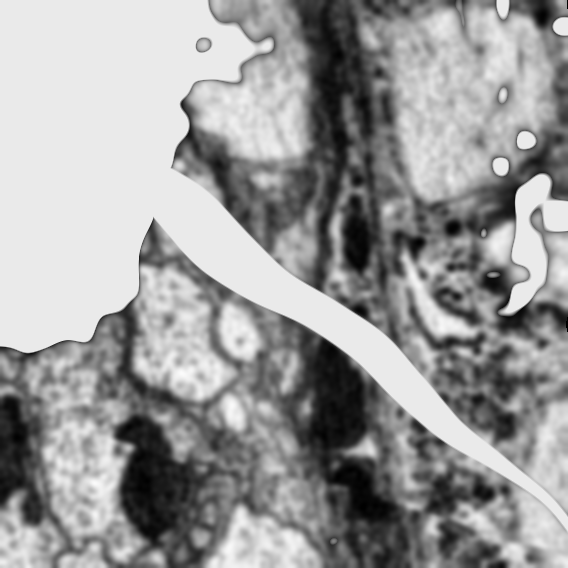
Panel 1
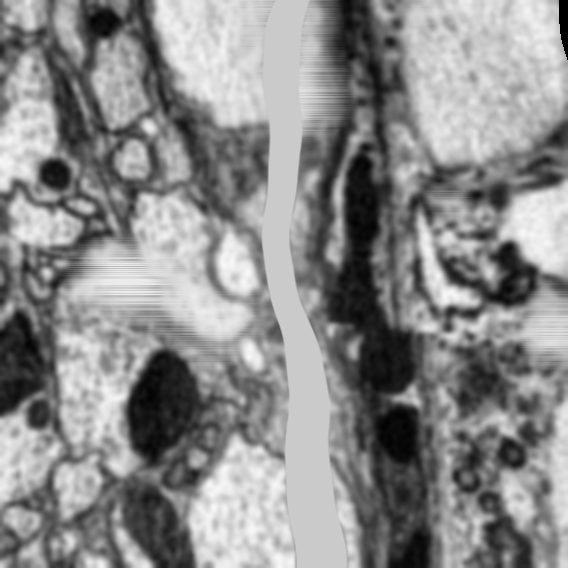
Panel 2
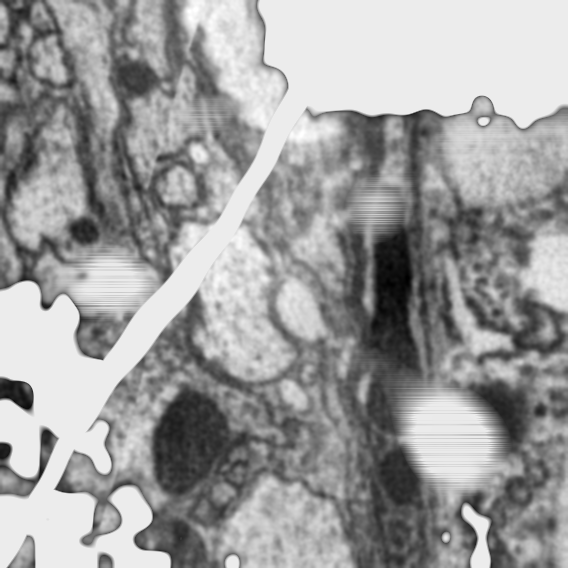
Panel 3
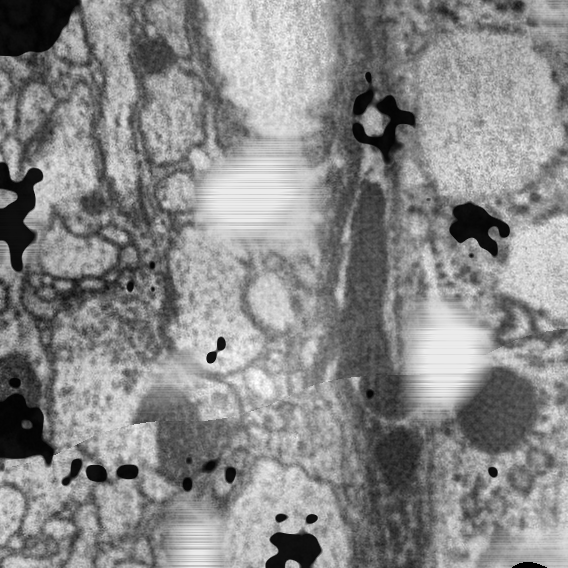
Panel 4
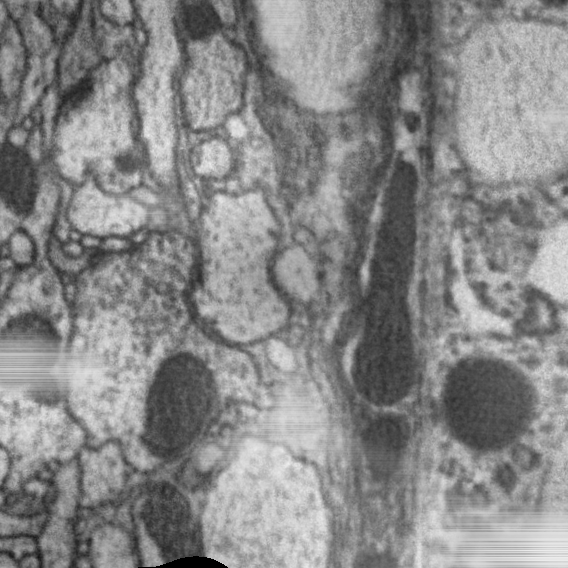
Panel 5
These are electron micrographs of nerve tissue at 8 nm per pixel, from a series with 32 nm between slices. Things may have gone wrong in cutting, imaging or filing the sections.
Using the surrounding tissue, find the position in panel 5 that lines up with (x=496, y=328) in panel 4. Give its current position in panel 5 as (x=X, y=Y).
(x=519, y=318)

